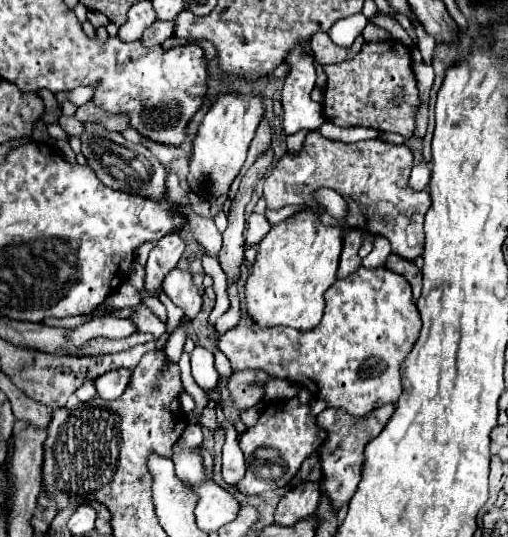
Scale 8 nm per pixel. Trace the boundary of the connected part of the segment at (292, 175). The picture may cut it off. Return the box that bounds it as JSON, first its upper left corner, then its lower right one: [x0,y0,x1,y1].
[264,132,430,260]

